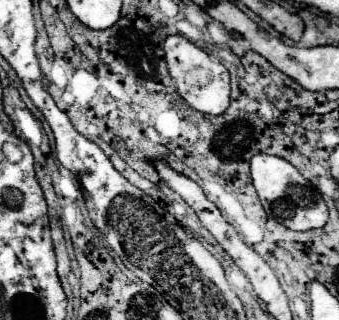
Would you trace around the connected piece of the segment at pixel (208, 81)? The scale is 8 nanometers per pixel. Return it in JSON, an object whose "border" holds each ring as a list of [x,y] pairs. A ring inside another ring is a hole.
{"border":[[[168,36],[164,42],[164,60],[168,64],[170,76],[176,82],[178,94],[186,100],[188,106],[192,106],[198,112],[218,116],[222,114],[230,104],[230,76],[228,70],[210,54],[200,50],[196,44],[186,40],[184,36]]]}

